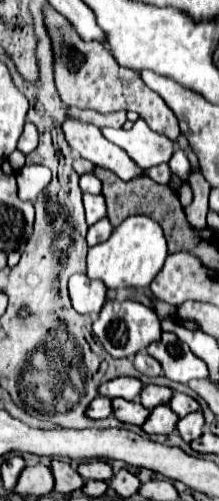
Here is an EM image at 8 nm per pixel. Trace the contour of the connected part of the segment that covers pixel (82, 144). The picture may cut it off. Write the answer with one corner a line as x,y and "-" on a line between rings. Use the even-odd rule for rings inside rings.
67,120
63,124
65,138
69,146
85,160
93,162
95,166
113,170
121,180
133,180
143,174
143,170
127,156
123,148
117,148
105,136
101,130
93,124
83,124
77,120

